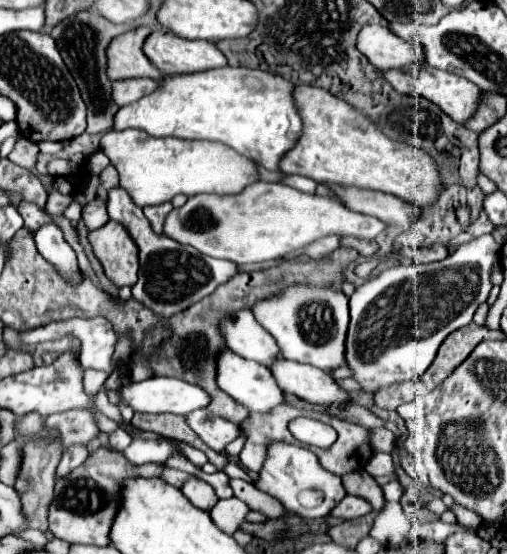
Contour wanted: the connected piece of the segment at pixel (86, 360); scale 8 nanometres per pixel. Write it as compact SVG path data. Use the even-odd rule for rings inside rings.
M103 317L86 319L68 319L60 323L50 323L38 329L22 333L22 343L44 343L48 339L58 339L62 335L76 335L82 341L80 363L84 369L98 369L112 373L112 353L116 345L116 333L112 324Z

